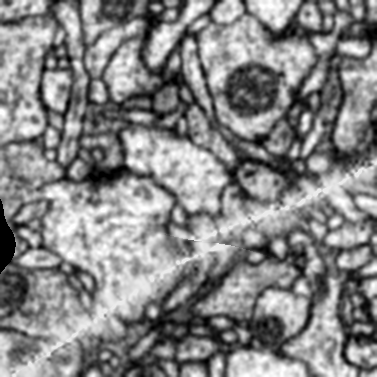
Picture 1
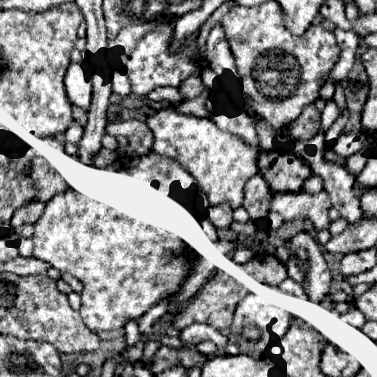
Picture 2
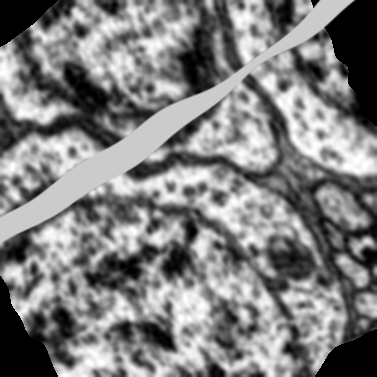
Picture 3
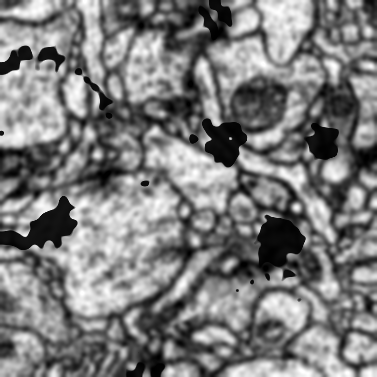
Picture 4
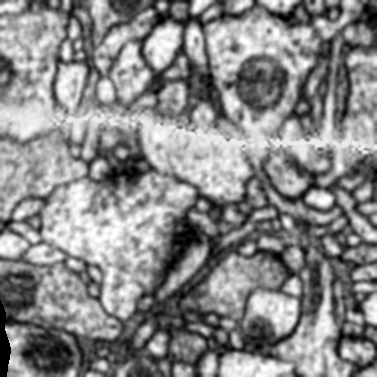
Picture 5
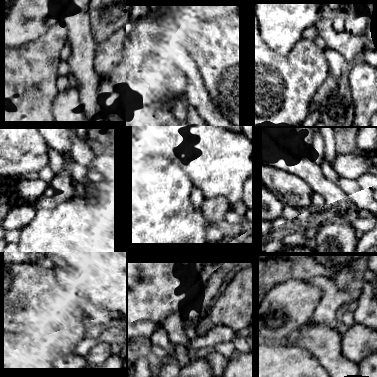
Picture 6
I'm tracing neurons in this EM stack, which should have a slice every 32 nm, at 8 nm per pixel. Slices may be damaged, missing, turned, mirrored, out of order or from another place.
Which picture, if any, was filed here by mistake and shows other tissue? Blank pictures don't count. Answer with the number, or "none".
3

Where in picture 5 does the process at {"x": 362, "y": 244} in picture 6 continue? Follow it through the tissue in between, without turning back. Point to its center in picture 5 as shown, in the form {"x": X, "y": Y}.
{"x": 360, "y": 256}

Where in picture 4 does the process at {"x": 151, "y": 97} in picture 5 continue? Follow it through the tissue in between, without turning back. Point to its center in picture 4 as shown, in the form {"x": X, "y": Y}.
{"x": 156, "y": 110}

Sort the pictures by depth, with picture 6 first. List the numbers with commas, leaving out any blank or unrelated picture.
6, 4, 2, 1, 5

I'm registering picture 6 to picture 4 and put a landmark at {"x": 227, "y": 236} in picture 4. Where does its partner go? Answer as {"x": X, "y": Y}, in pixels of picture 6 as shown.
{"x": 240, "y": 223}

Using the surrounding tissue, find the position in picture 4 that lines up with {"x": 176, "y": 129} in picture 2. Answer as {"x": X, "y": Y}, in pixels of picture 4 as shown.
{"x": 163, "y": 147}

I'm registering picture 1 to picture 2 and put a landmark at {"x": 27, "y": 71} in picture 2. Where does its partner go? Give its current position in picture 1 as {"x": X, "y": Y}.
{"x": 3, "y": 83}

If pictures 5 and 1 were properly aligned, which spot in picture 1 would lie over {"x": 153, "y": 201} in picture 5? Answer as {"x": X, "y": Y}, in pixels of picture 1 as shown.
{"x": 130, "y": 207}

